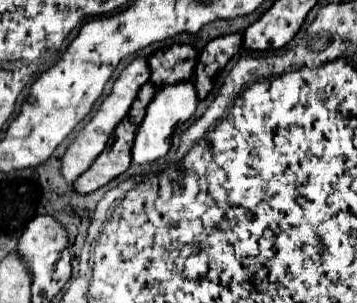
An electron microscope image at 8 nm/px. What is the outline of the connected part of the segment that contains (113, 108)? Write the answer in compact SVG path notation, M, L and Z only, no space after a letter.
M136 57L136 59L120 73L120 77L116 79L116 83L114 83L114 87L112 87L112 93L102 101L102 105L98 107L98 111L94 113L94 117L92 117L92 119L86 123L86 127L78 133L78 137L76 137L74 143L68 147L68 151L66 151L64 159L62 159L62 175L64 175L64 179L66 179L68 183L74 183L76 177L80 177L80 175L94 163L94 159L104 151L106 141L108 141L108 137L112 135L114 127L126 117L126 113L130 111L132 101L134 101L136 95L138 95L138 89L140 89L148 79L150 79L150 71L148 71L148 61L146 61L146 57Z

